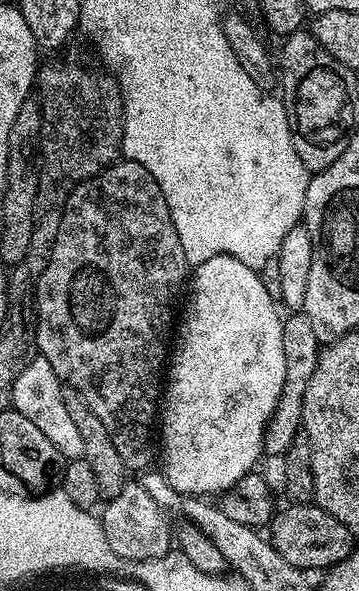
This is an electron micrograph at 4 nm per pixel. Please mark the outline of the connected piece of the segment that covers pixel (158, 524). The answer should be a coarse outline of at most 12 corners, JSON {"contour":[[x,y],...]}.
{"contour":[[140,482],[100,519],[119,561],[160,560],[172,524]]}

